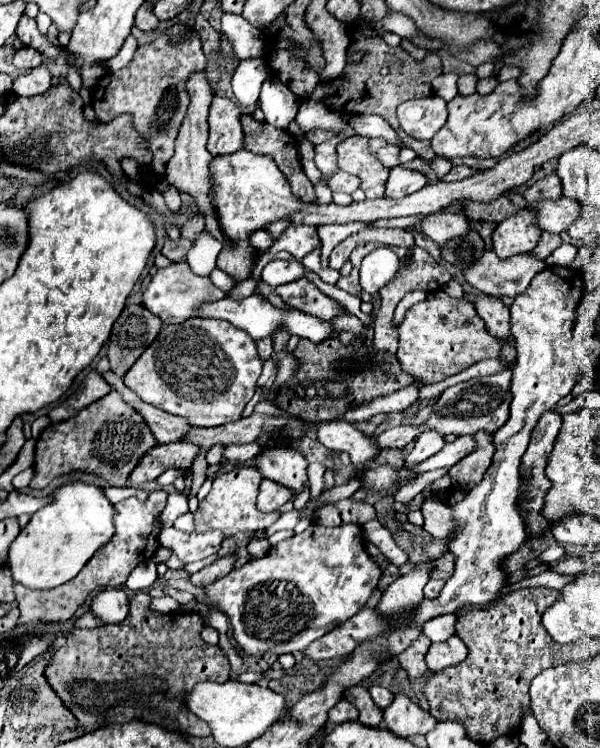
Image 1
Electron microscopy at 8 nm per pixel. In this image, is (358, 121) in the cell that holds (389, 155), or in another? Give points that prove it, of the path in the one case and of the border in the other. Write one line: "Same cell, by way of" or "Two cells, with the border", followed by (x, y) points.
Two cells, with the border (369, 138), (384, 138), (385, 140), (388, 140), (391, 143), (399, 145), (401, 148)

